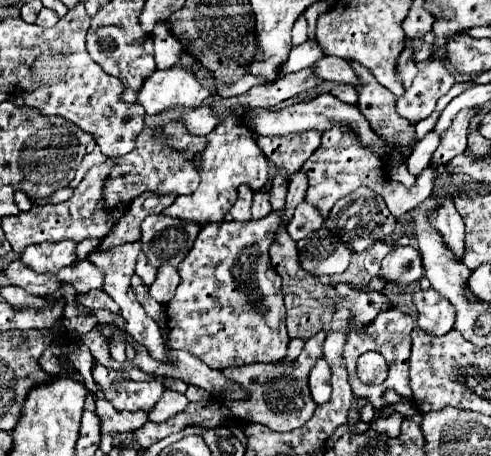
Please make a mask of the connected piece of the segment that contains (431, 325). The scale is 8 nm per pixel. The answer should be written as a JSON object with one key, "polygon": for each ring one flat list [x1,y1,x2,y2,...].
{"polygon":[[434,288,414,292,414,306,418,310,416,324,428,334,442,336,454,328,454,306,440,298]]}

